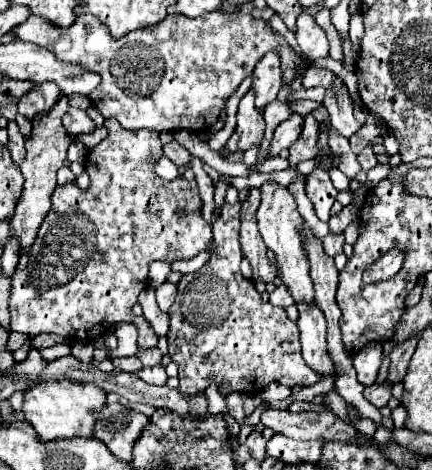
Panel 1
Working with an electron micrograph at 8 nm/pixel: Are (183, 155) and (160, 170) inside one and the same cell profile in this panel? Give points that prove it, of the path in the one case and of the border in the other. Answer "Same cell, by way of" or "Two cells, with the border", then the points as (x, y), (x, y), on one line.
Two cells, with the border (162, 155), (164, 157), (167, 157), (168, 161), (171, 161), (175, 166), (178, 167)

